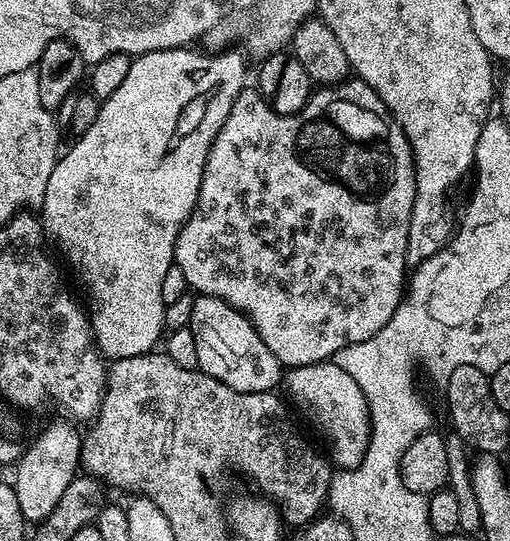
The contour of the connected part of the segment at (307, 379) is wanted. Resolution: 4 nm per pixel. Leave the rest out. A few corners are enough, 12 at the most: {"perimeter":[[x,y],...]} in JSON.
{"perimeter":[[328,360],[290,367],[287,390],[339,468],[371,442],[357,380]]}

